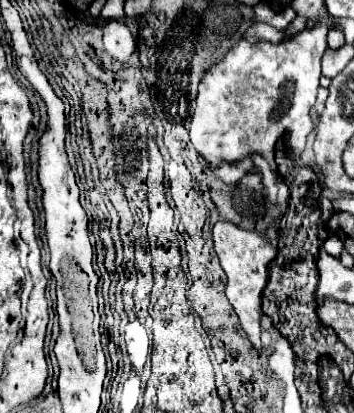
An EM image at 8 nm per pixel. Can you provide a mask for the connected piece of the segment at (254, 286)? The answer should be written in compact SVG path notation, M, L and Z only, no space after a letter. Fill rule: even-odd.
M218 221L212 229L214 233L214 249L220 257L220 265L228 275L228 285L226 285L226 297L230 299L236 315L240 317L242 329L246 331L250 343L254 345L256 351L262 349L260 341L260 319L262 319L262 291L268 281L268 263L276 257L276 249L272 247L270 239L262 237L256 231L246 231L230 221Z

